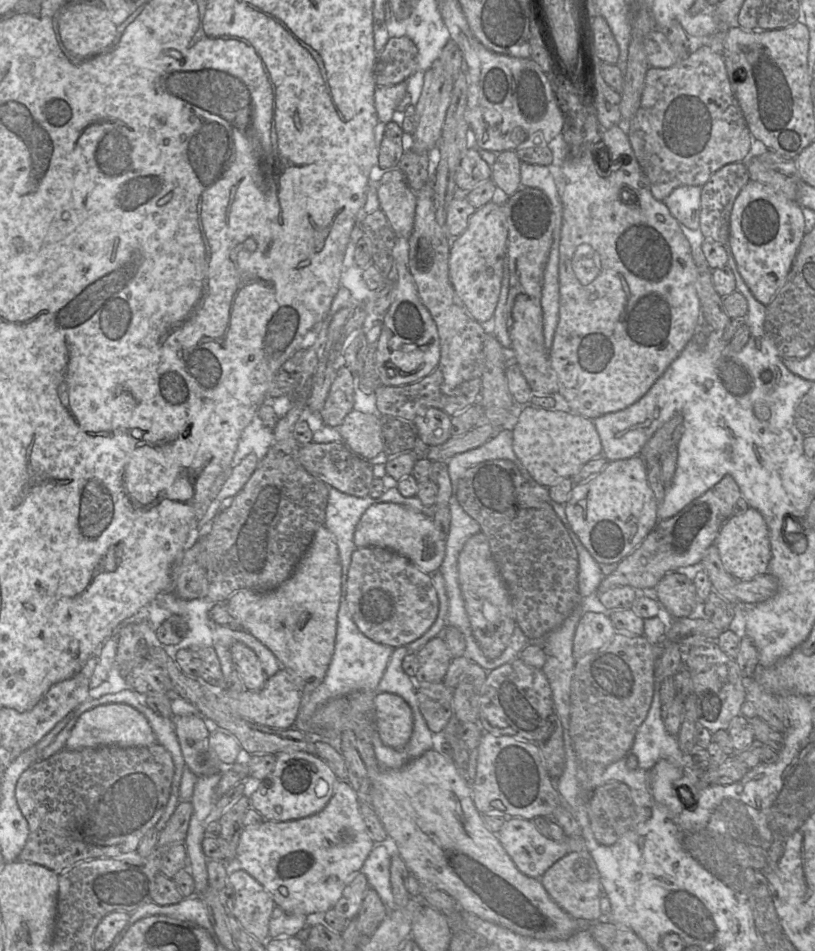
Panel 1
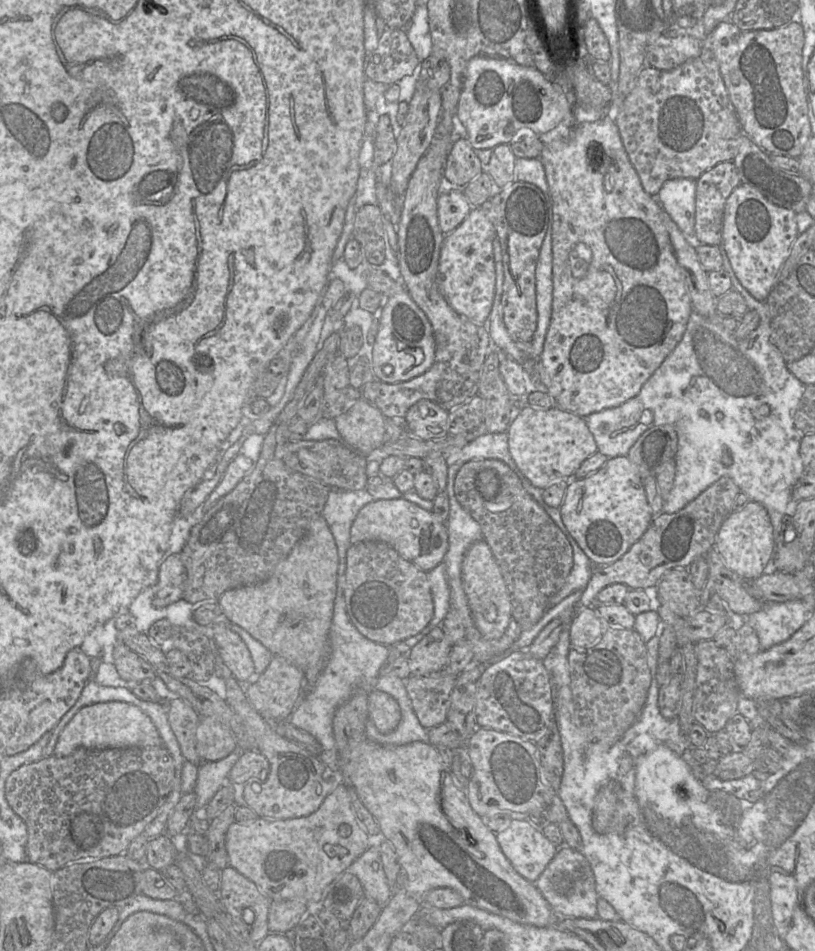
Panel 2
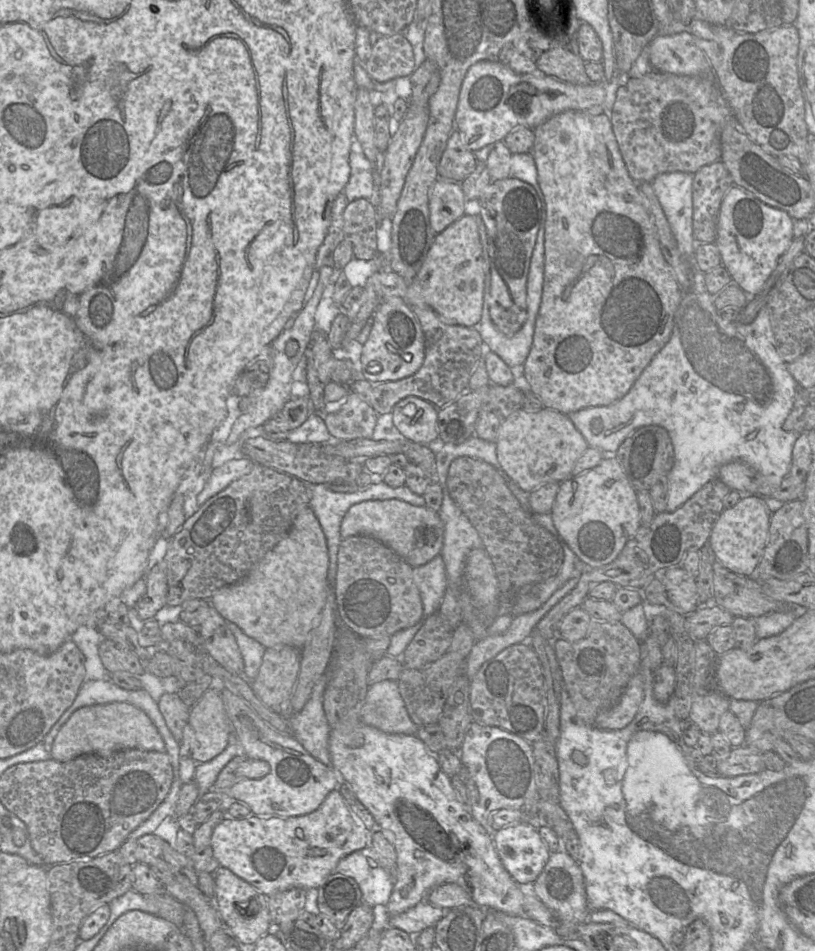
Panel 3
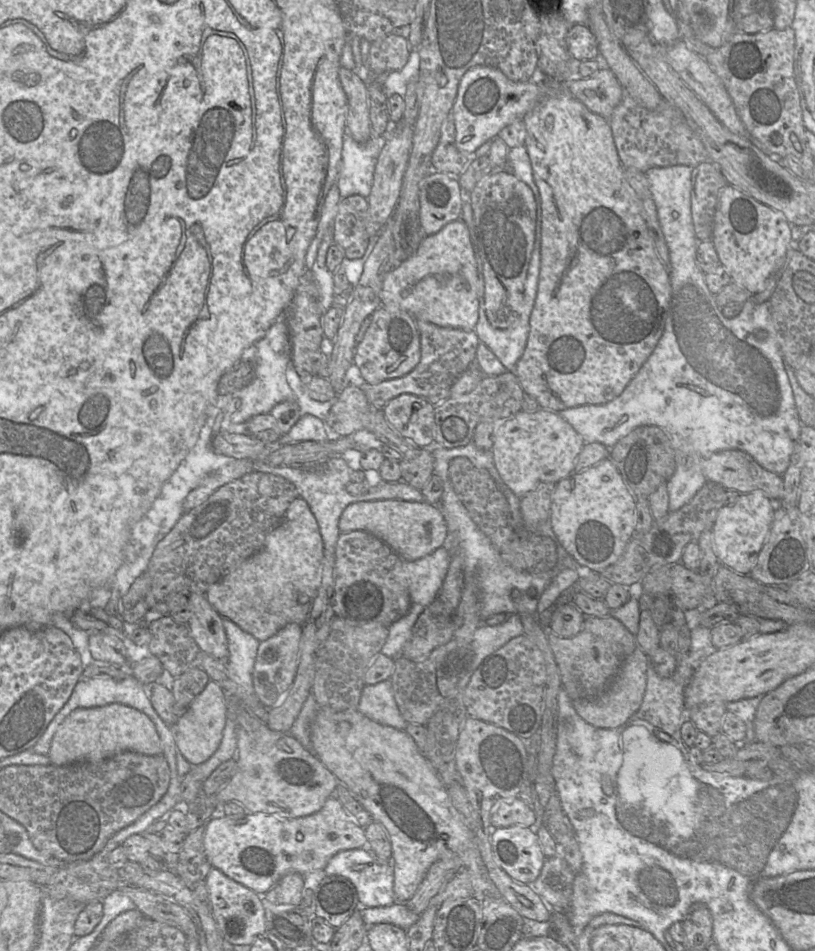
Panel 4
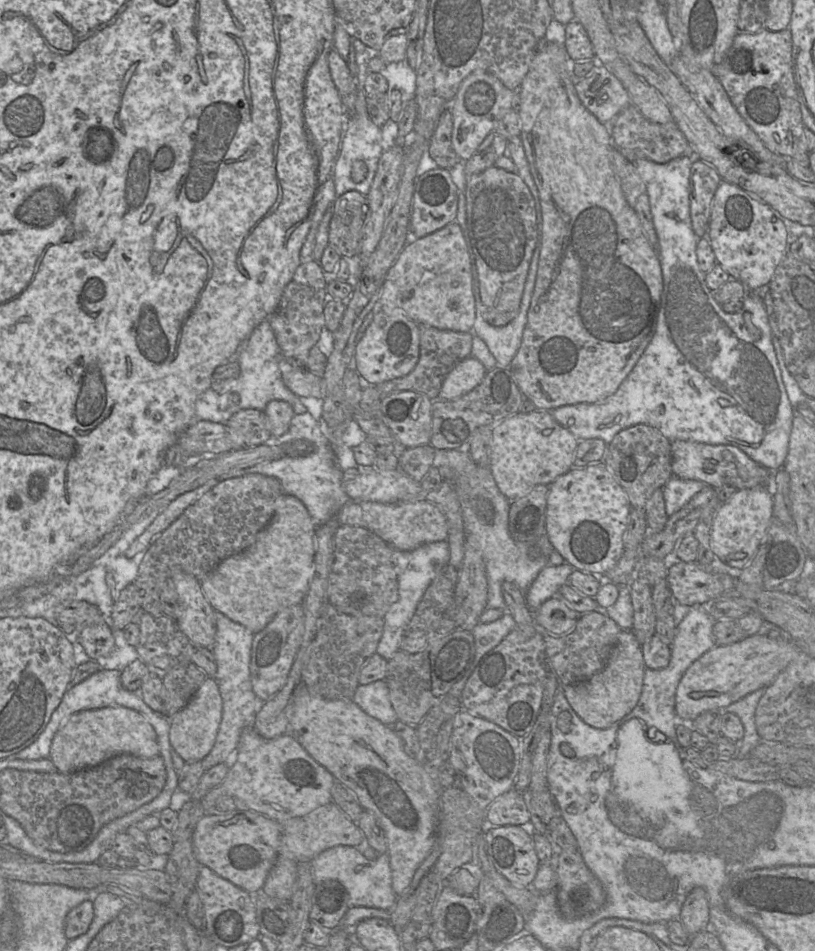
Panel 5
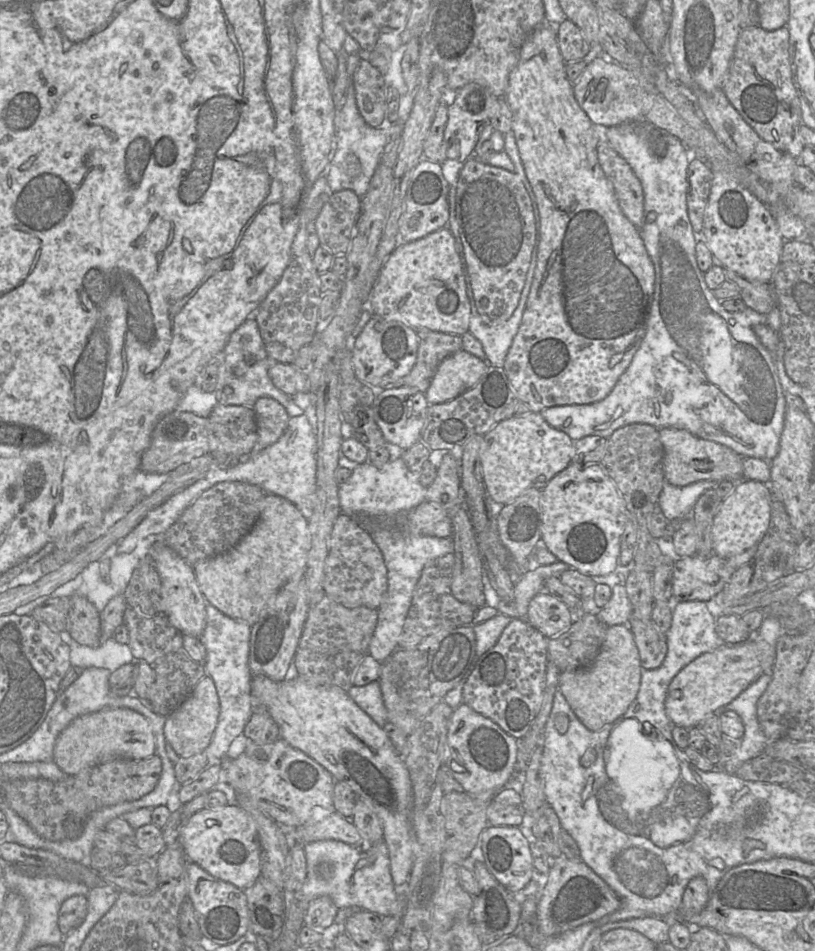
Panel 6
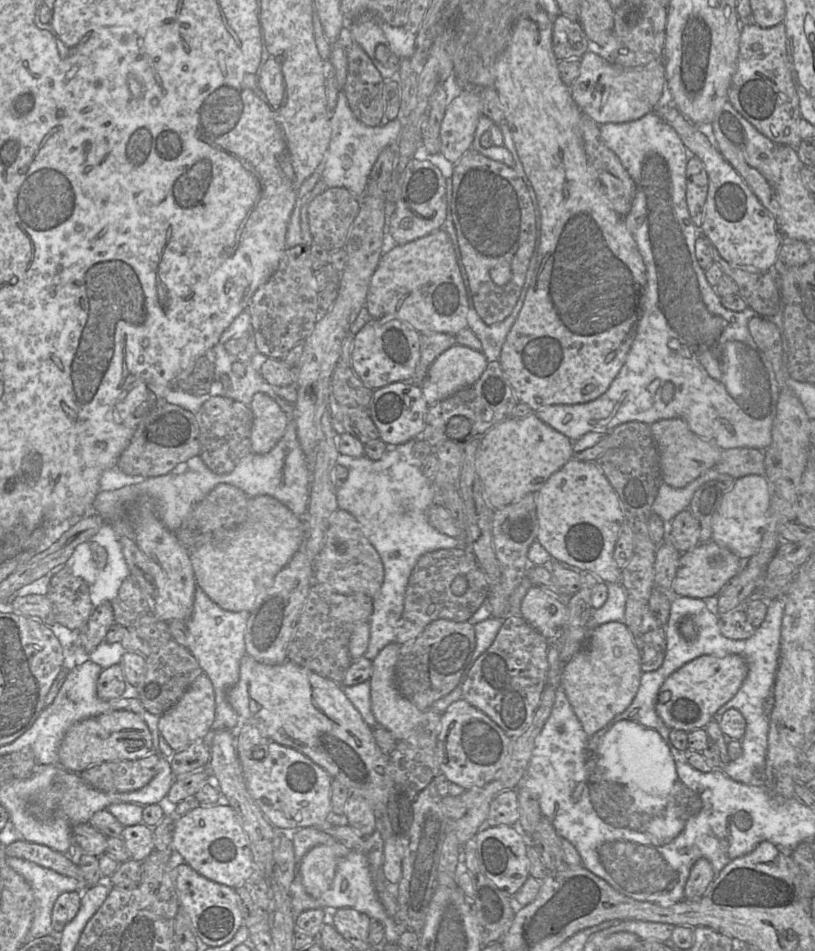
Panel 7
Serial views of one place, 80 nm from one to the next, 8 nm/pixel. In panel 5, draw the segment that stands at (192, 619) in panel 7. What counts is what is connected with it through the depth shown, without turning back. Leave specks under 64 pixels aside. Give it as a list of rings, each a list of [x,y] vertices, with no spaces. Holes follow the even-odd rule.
[[[215,611],[216,635],[213,646],[210,648],[217,664],[214,680],[218,684],[222,698],[222,718],[215,739],[215,743],[201,760],[203,770],[224,763],[230,753],[237,749],[240,735],[247,726],[252,726],[256,713],[264,704],[252,689],[250,680],[250,660],[254,633],[243,625],[234,622],[221,612]]]

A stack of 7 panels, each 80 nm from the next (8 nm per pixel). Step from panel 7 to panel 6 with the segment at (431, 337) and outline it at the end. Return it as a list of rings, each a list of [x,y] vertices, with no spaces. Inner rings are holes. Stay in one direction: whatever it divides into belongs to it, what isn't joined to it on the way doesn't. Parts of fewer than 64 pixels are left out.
[[[428,329],[416,331],[418,335],[416,363],[406,376],[384,388],[412,387],[424,394],[429,388],[440,363],[455,352],[462,350],[461,335]]]

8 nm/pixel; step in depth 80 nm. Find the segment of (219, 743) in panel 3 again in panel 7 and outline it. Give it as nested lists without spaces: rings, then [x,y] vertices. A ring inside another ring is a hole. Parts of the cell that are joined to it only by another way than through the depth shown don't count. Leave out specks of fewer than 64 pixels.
[[[201,674],[187,688],[179,701],[158,721],[159,734],[175,751],[182,751],[195,741],[203,741],[215,719],[215,692],[213,684],[206,674]]]

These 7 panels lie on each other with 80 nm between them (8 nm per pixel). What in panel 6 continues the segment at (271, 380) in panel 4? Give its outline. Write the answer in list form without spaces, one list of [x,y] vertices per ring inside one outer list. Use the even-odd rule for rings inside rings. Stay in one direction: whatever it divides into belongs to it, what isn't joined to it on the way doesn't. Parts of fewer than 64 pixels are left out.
[[[253,317],[247,318],[231,333],[220,354],[217,356],[217,359],[219,359],[217,389],[223,390],[225,386],[229,386],[233,390],[232,395],[229,395],[227,398],[226,404],[242,405],[253,409],[258,398],[269,397],[282,404],[290,417],[303,415],[305,413],[305,411],[293,401],[291,396],[279,390],[271,381],[268,375],[268,369],[269,360],[273,359],[268,358],[257,322]],[[234,366],[243,367],[244,375],[236,377],[233,374]]]

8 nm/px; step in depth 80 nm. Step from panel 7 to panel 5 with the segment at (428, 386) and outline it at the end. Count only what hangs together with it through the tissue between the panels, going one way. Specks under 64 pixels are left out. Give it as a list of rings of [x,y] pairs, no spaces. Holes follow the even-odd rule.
[[[475,357],[460,361],[445,377],[438,400],[455,400],[467,394],[483,380],[487,369]]]

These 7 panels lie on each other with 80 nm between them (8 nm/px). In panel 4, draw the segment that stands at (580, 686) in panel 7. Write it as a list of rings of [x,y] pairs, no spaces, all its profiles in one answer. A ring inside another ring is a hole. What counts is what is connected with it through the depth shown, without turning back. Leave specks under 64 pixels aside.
[[[638,646],[625,658],[607,691],[596,700],[574,700],[577,714],[587,723],[598,728],[617,728],[640,708],[646,690],[647,670],[652,666],[648,656]]]

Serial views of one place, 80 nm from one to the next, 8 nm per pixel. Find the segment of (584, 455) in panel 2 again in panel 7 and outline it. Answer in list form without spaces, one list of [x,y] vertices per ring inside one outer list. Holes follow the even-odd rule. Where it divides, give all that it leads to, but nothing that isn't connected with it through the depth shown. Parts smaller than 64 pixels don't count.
[[[535,412],[524,417],[506,418],[493,426],[481,437],[476,452],[476,471],[488,503],[497,510],[520,500],[528,493],[538,492],[553,473],[573,458],[572,443],[563,433],[539,419]]]

